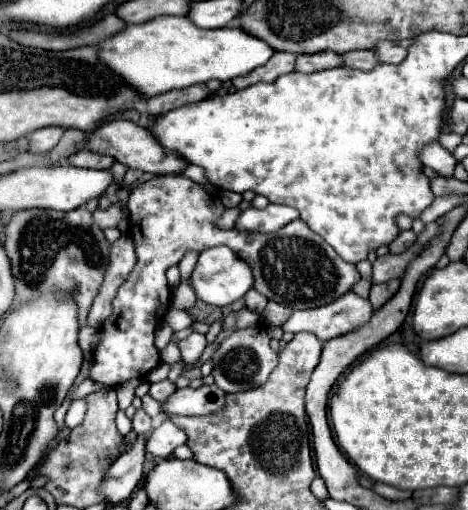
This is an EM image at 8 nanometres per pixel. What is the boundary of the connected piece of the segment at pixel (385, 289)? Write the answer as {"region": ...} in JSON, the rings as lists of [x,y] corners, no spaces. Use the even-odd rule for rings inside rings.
{"region":[[[393,279],[382,284],[373,284],[371,287],[371,294],[369,294],[369,300],[371,300],[373,308],[383,306],[383,302],[387,302],[387,300],[393,296],[393,292],[397,292],[399,285],[399,279]]]}

